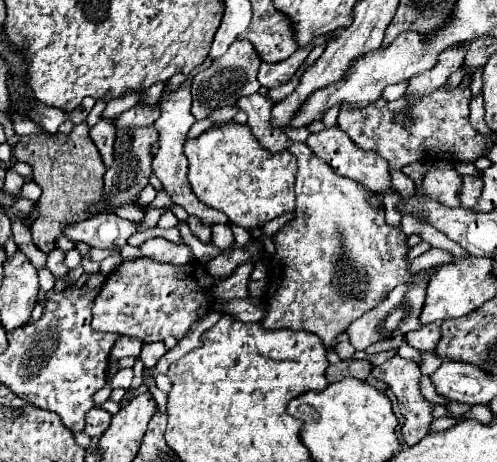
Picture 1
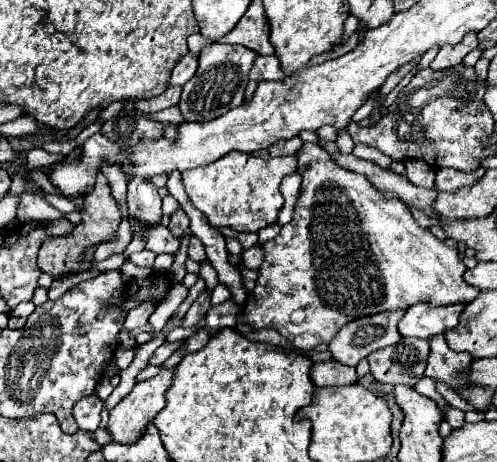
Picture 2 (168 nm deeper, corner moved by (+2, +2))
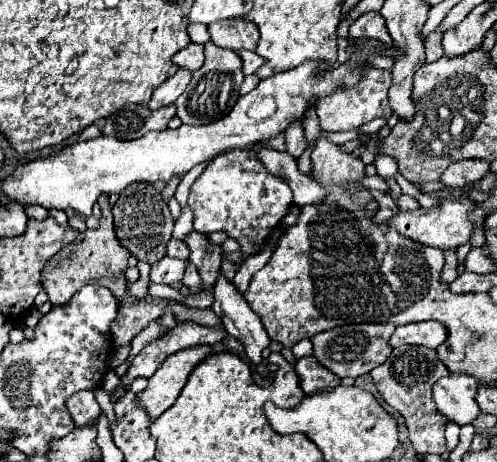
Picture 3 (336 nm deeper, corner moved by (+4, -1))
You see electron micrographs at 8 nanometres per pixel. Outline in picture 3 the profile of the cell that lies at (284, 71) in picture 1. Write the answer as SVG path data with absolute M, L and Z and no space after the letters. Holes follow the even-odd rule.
M238 51L238 55L240 55L240 59L242 59L242 71L244 71L244 75L254 73L260 65L266 63L266 61L260 59L254 51Z

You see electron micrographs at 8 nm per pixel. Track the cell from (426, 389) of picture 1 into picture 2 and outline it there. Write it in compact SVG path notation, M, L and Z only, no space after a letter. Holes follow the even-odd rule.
M446 404L446 420L448 420L448 424L452 428L460 428L464 424L464 412L454 408L454 406L450 406L450 404Z

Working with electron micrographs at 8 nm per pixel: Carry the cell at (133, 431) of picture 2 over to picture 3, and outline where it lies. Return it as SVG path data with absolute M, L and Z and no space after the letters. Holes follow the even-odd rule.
M210 345L190 347L170 355L162 363L162 367L150 377L148 389L138 393L136 401L140 401L140 405L148 411L148 415L152 415L152 419L158 419L158 415L174 405L192 369L200 365L208 355L212 355Z

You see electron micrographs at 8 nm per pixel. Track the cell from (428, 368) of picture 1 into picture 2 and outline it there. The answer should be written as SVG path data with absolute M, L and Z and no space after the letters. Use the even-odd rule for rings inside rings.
M435 380L436 390L443 398L452 406L462 410L463 412L476 410L473 406L470 406L466 401L460 398L460 395L452 390L447 384Z

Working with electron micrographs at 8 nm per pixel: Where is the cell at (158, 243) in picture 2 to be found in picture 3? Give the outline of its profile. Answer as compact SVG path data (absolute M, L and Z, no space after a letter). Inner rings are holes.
M172 239L168 243L168 247L166 247L166 255L168 257L176 257L176 259L188 259L190 251L188 251L188 247L180 239Z

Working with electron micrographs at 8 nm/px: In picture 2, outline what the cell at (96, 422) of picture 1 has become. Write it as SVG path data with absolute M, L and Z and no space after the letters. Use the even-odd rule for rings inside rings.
M96 394L78 400L74 406L74 418L78 422L78 428L86 432L94 432L100 424L102 408L104 408L104 402Z

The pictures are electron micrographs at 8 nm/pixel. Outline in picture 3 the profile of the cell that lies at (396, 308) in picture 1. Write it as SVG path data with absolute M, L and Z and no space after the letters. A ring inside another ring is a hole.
M364 323L364 325L344 325L336 329L328 329L324 333L312 335L314 345L314 357L320 361L322 367L332 371L338 377L360 377L370 373L374 367L382 365L388 355L392 353L392 347L388 345L390 335L394 333L394 325L382 325L382 323Z

